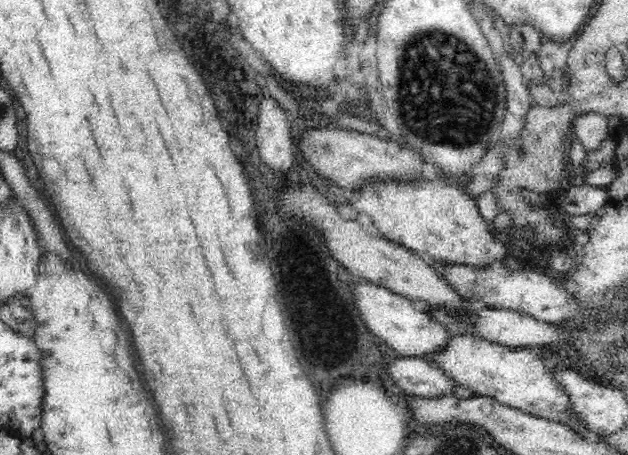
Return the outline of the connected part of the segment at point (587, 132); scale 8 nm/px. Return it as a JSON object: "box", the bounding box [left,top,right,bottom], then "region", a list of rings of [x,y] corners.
{"box":[571,112,612,152],"region":[[[588,112],[576,116],[574,124],[571,127],[571,137],[581,141],[587,152],[598,150],[602,142],[608,138],[612,132],[612,125],[609,124],[608,116],[598,114],[597,112]]]}

